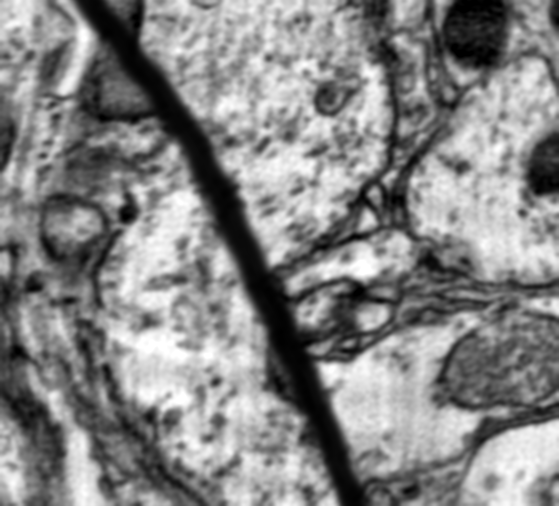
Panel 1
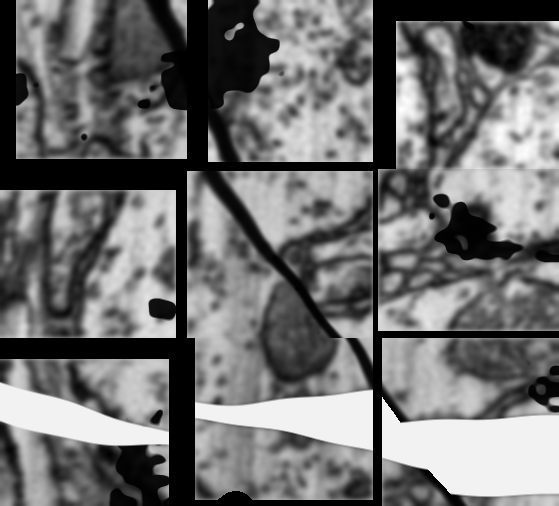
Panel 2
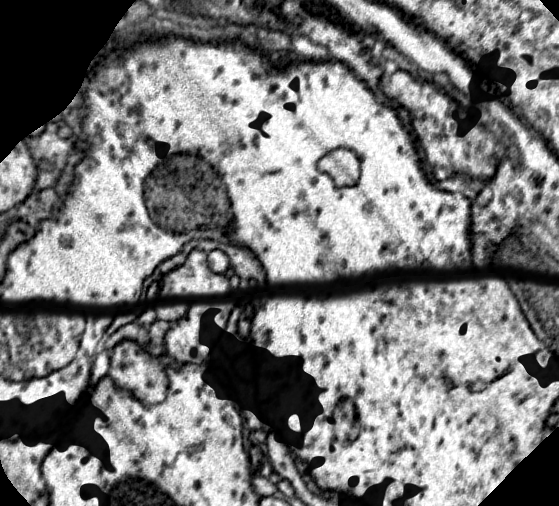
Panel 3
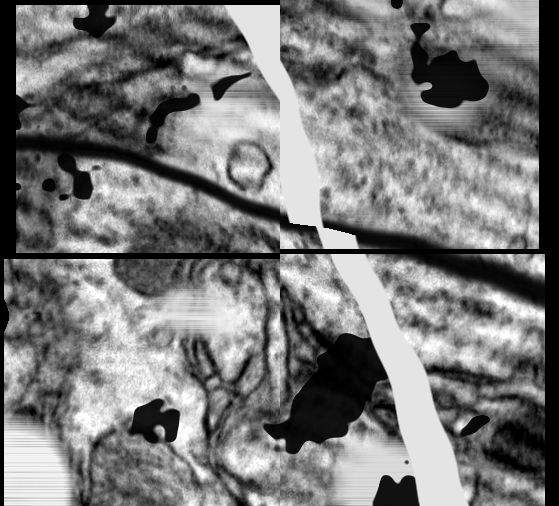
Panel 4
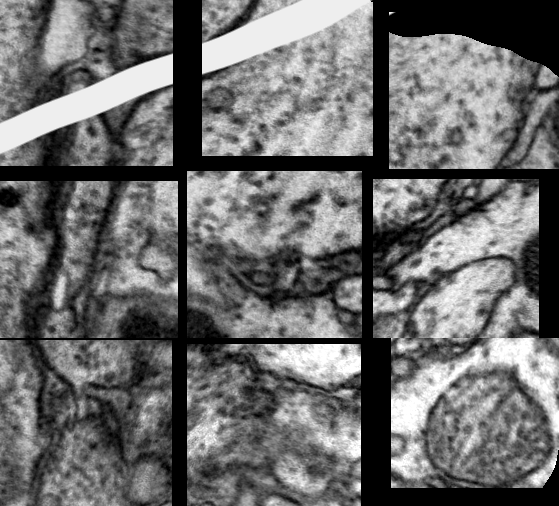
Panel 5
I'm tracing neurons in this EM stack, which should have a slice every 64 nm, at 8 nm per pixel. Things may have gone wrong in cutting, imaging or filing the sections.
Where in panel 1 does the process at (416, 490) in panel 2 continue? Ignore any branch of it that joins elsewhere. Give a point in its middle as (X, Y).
(381, 500)

